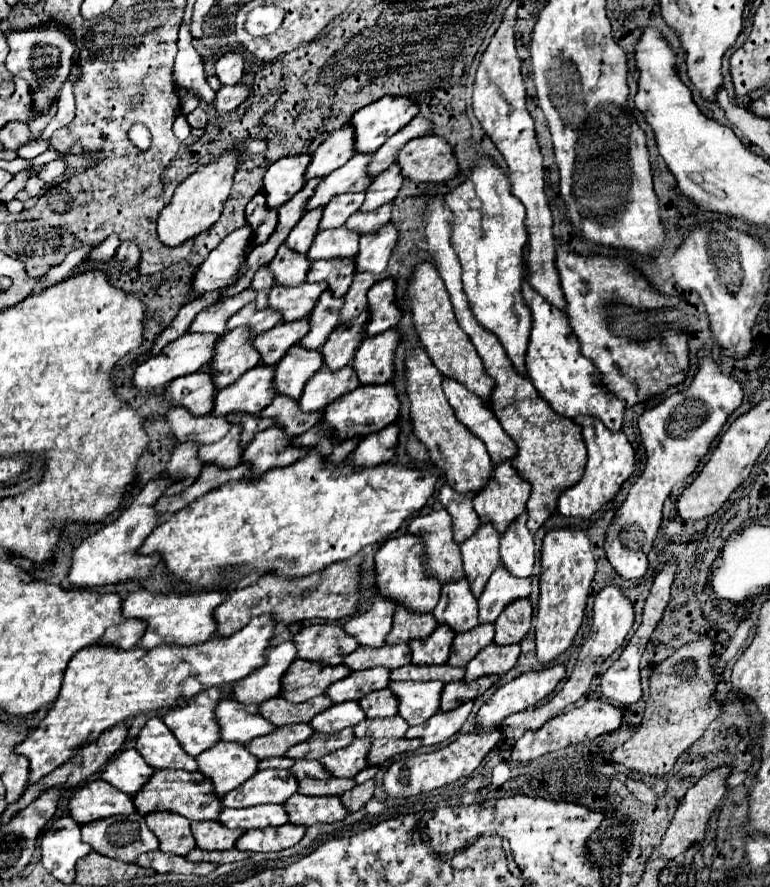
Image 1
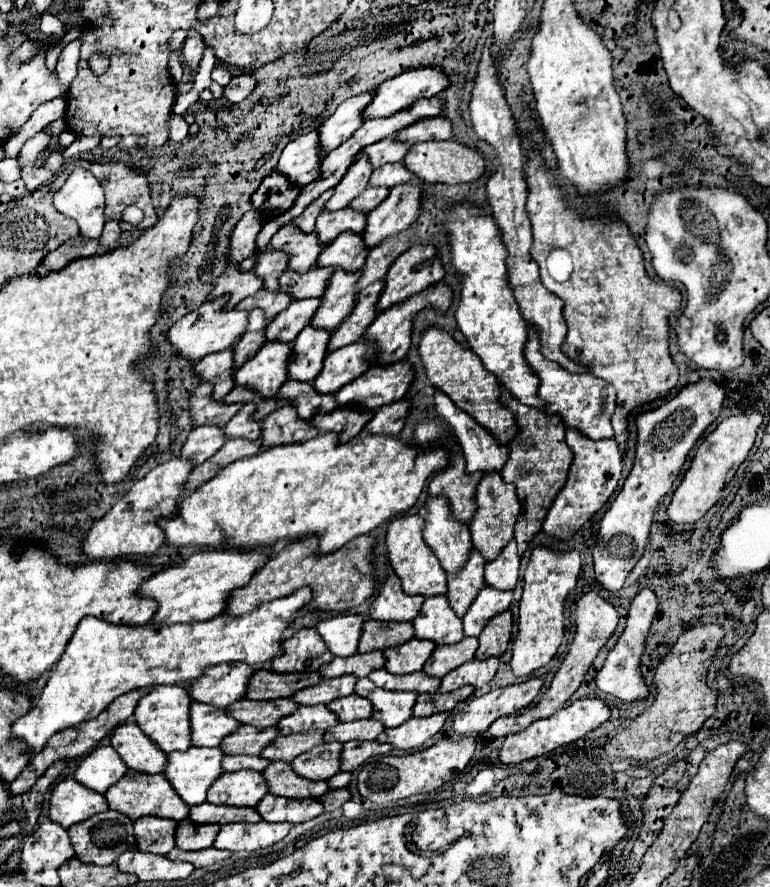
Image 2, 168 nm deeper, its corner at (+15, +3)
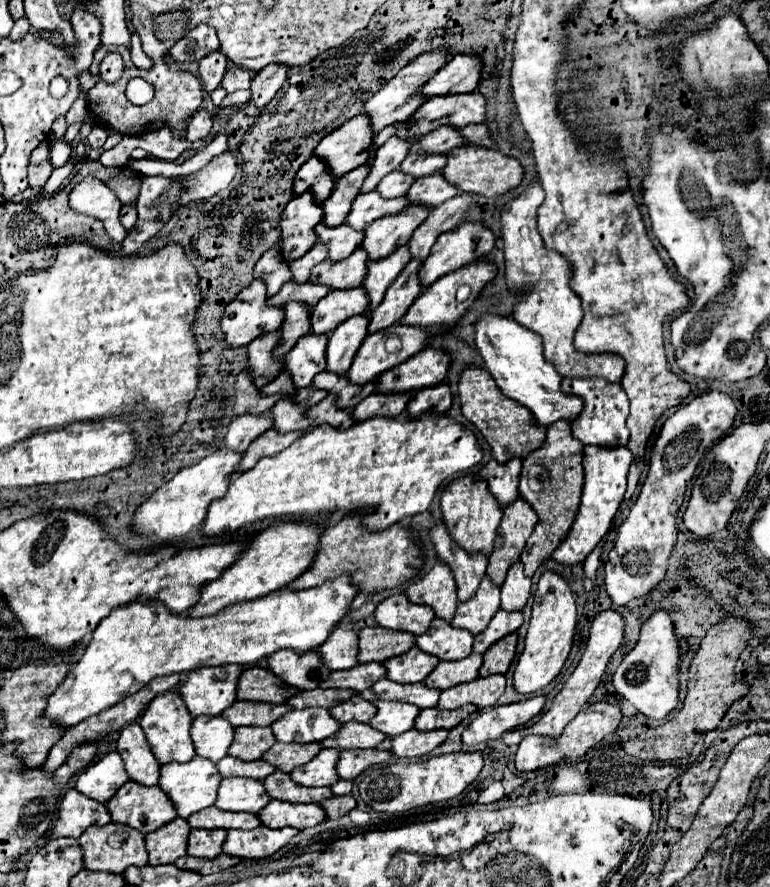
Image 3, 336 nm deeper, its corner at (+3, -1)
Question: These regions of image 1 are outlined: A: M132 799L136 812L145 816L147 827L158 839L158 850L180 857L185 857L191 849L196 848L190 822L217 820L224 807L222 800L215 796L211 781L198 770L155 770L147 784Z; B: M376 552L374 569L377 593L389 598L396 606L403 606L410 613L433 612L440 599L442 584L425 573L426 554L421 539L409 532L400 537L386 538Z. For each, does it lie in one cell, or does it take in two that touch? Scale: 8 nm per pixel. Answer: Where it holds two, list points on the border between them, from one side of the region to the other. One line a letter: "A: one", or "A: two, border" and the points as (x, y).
A: two, border (145, 816), (149, 812), (166, 810), (184, 816), (189, 822)
B: one

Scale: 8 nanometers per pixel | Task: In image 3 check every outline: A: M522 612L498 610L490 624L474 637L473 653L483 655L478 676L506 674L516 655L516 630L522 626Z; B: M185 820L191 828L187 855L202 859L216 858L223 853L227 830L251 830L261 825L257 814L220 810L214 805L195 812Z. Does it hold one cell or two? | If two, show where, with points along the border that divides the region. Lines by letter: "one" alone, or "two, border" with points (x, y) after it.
A: two, border (515, 633), (508, 633), (499, 639), (483, 655)
B: two, border (191, 829), (223, 828), (226, 831)

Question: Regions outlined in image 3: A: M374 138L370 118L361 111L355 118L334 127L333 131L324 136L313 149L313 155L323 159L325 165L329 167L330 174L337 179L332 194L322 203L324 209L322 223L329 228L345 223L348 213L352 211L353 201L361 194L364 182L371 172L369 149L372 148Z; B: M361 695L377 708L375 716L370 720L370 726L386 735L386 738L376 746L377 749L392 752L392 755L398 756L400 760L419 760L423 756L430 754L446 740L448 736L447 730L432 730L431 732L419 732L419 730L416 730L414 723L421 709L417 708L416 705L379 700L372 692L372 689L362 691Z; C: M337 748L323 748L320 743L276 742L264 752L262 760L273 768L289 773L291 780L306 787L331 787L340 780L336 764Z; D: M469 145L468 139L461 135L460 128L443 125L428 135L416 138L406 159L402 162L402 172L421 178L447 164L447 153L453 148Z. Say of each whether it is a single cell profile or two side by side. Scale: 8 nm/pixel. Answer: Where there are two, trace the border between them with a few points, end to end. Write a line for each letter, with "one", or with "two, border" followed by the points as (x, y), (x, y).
A: two, border (368, 163), (362, 163), (357, 167), (353, 167), (337, 179)
B: two, border (414, 728), (411, 727), (397, 735), (386, 735)
C: two, border (320, 748), (306, 763), (288, 772)
D: two, border (411, 152), (420, 150), (429, 153), (444, 151), (446, 153)

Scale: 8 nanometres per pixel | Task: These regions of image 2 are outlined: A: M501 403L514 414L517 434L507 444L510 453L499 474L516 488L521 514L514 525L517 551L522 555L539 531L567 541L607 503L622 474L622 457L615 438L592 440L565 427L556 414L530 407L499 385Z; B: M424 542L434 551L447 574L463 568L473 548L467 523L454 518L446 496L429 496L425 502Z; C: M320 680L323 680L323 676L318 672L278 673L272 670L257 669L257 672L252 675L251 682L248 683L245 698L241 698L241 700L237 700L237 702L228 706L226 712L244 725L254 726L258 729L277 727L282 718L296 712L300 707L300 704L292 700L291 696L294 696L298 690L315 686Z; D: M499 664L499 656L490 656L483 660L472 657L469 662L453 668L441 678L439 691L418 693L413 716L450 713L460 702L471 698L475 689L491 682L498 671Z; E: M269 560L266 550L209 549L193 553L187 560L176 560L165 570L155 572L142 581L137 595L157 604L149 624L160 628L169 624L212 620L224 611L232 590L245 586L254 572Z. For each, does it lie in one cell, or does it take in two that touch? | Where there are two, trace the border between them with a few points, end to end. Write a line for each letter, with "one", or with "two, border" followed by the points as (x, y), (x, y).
A: two, border (567, 427), (564, 439), (572, 452), (572, 461), (564, 485), (547, 508), (542, 529)
B: one
C: two, border (290, 697), (278, 697), (267, 700), (245, 698)
D: two, border (474, 689), (467, 684), (448, 692), (438, 691)
E: one

